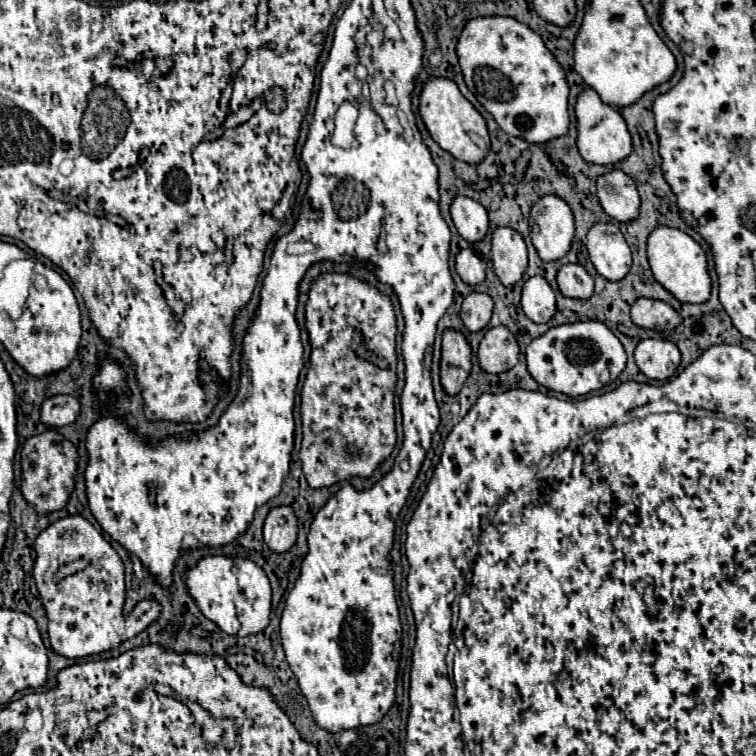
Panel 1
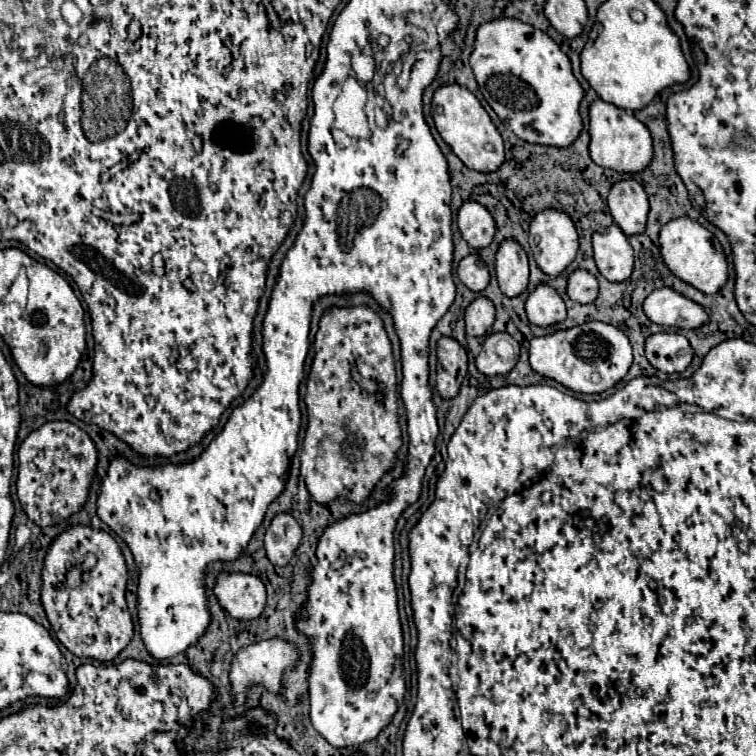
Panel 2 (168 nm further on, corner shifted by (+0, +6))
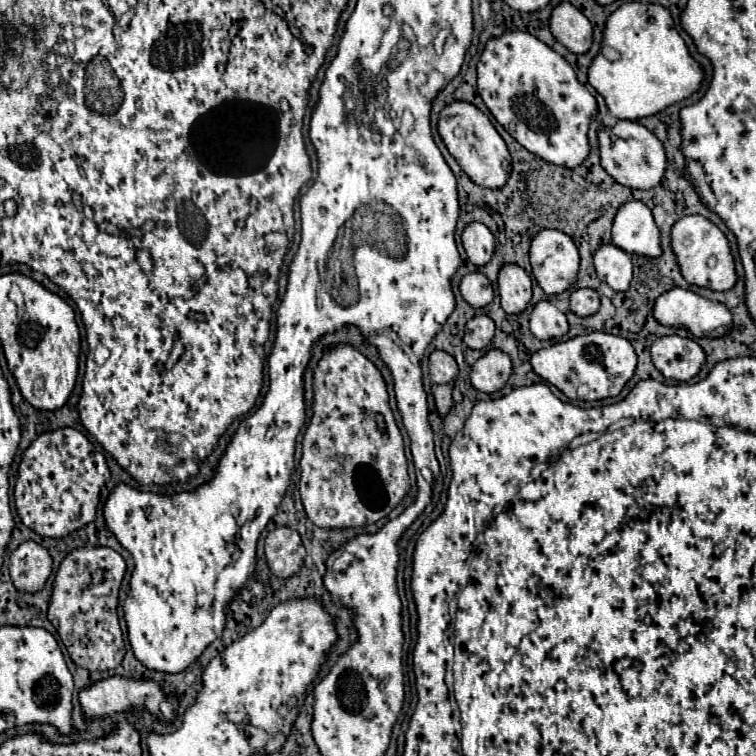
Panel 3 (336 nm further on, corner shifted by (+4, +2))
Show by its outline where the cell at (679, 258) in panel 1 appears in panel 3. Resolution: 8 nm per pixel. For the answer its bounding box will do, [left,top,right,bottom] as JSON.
[673,215,737,291]

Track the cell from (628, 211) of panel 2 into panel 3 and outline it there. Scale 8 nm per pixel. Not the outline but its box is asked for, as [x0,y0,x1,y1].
[611,201,661,257]

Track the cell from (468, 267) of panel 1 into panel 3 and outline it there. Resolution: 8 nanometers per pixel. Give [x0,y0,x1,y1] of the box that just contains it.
[461,273,495,309]

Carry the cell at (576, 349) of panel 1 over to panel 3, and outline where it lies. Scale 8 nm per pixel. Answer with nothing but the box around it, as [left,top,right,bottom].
[531,331,637,401]

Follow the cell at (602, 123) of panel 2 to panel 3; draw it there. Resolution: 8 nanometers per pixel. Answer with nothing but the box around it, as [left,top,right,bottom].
[599,121,667,189]

